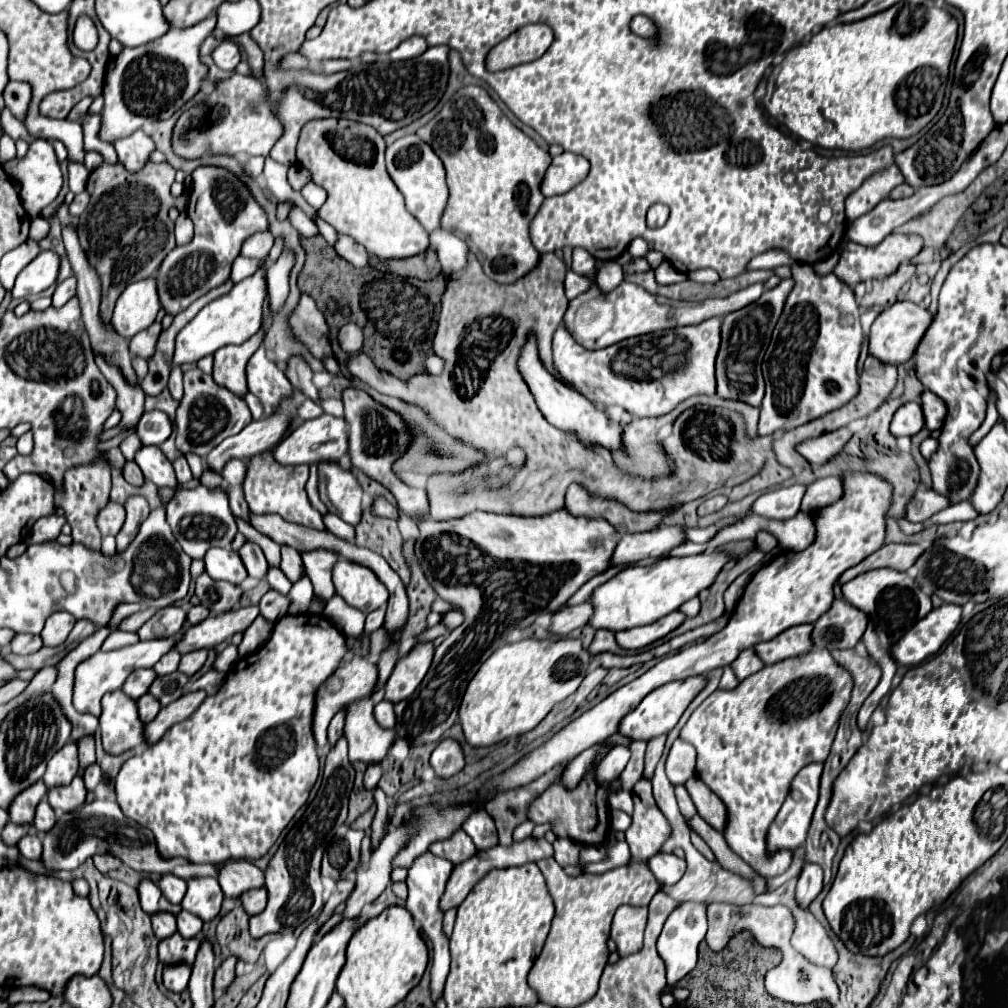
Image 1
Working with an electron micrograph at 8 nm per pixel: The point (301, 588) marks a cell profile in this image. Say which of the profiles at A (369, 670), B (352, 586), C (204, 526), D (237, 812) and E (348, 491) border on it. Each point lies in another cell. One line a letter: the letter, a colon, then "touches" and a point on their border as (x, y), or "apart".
A: apart
B: apart
C: apart
D: touches (296, 613)
E: apart

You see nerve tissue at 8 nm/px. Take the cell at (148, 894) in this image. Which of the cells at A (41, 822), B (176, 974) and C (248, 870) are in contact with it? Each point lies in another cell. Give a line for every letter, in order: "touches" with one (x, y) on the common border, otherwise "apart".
A: apart
B: apart
C: apart

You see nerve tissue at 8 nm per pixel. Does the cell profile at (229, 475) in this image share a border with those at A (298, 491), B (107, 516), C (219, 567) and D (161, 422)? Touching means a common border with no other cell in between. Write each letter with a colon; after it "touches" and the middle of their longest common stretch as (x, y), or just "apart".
A: touches (243, 489)
B: apart
C: apart
D: apart

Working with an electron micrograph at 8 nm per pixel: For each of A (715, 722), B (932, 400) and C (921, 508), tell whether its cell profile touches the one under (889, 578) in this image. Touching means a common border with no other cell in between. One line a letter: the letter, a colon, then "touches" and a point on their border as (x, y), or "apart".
A: touches (861, 611)
B: apart
C: apart

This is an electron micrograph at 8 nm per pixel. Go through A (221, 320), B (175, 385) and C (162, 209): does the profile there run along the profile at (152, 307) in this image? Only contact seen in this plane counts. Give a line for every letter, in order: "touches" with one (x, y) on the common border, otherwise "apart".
A: apart
B: apart
C: touches (125, 288)

